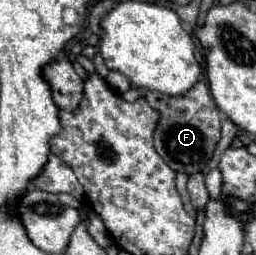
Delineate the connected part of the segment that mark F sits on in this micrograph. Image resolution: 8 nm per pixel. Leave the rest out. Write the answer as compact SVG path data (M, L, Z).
M204 80L196 82L188 92L180 96L168 96L156 90L148 90L146 96L148 104L156 108L160 114L158 126L154 130L154 148L160 158L174 170L186 176L206 172L208 162L214 154L214 148L220 140L220 110L210 96L210 90Z

